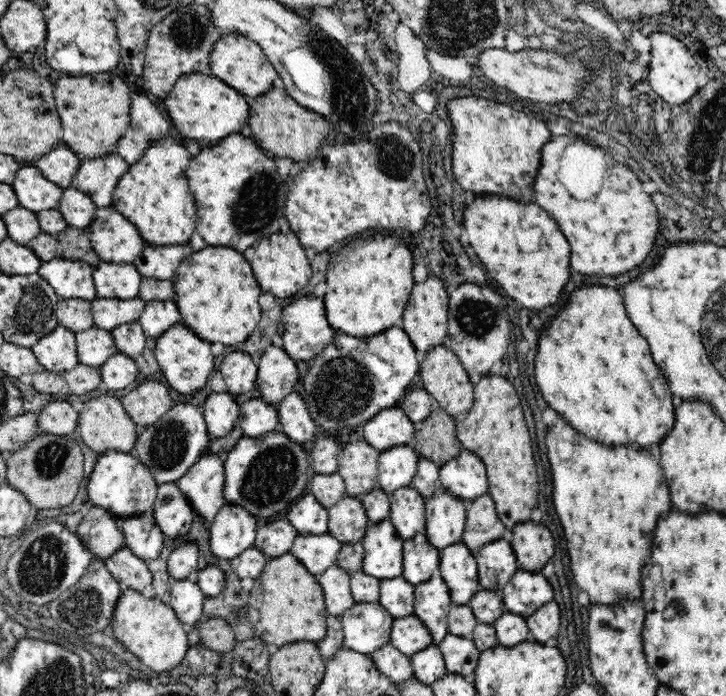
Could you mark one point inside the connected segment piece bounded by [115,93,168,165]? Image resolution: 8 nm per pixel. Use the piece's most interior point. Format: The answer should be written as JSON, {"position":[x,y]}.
{"position":[147,124]}

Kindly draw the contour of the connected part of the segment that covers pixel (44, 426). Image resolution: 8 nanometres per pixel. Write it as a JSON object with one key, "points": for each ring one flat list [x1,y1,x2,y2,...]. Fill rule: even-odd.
{"points":[[50,401,38,414,40,432,69,435,78,426,79,413,68,401]]}

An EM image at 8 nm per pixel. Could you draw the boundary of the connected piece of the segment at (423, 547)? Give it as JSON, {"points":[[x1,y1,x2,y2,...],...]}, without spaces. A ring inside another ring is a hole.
{"points":[[425,533,404,541,403,544,403,578,416,586,430,579,439,568,441,551,436,549,426,538]]}

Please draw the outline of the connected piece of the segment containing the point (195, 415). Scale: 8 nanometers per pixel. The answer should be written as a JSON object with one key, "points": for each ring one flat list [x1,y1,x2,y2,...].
{"points":[[176,403,162,418,140,429,130,454,140,459,148,470,151,470,154,480,159,485,176,483,200,460,202,452,209,449,211,439,202,412,191,403]]}

